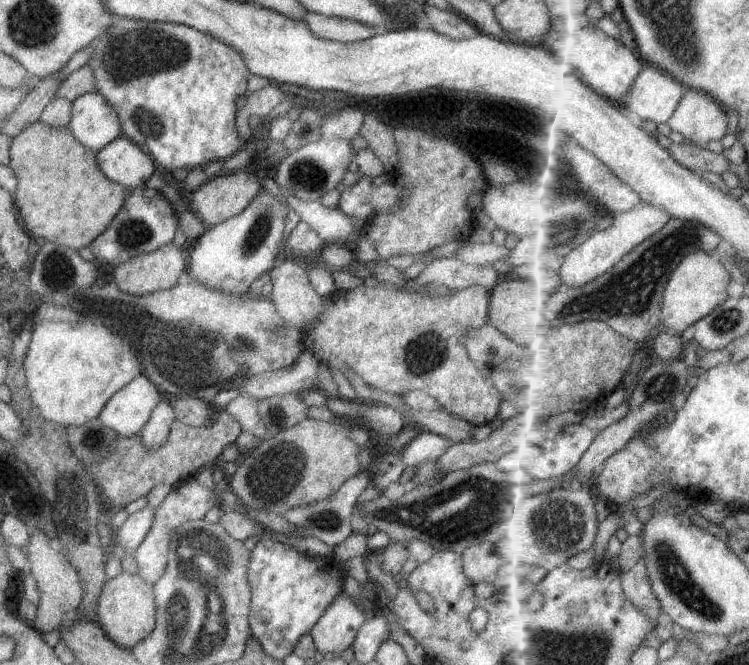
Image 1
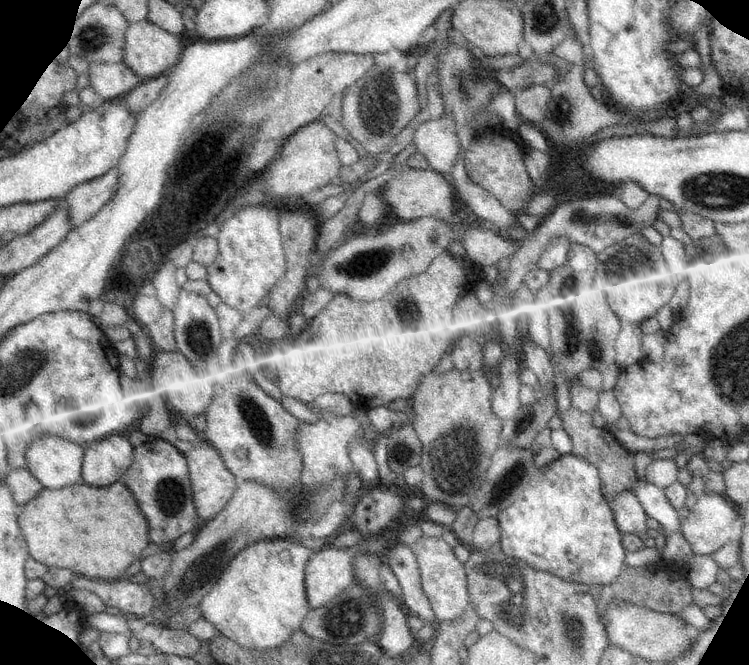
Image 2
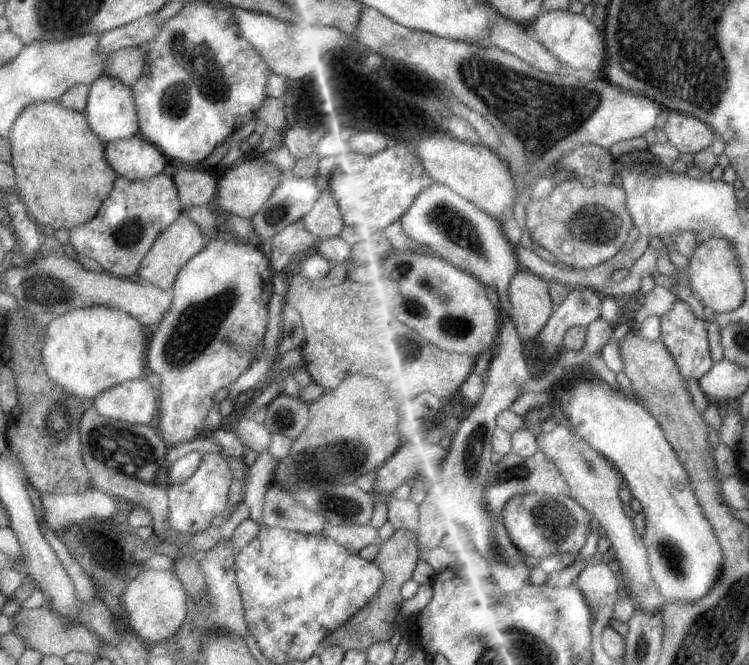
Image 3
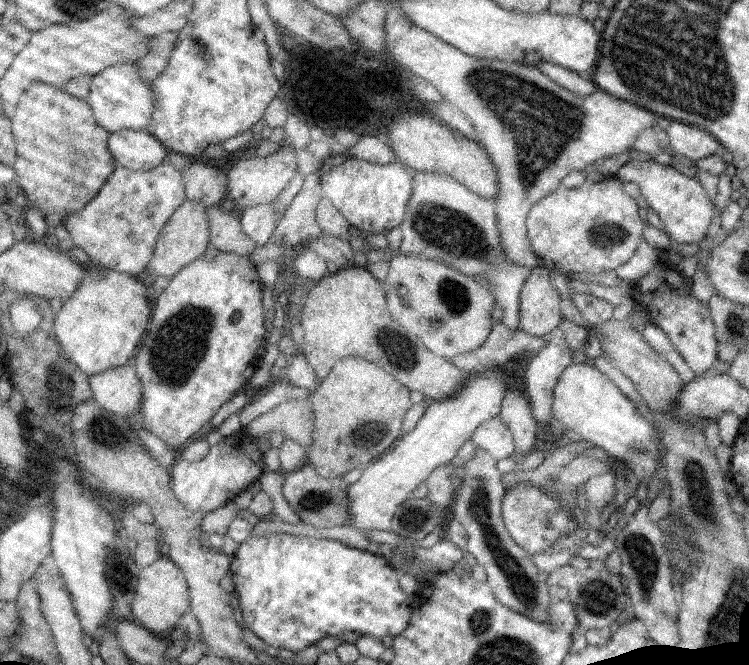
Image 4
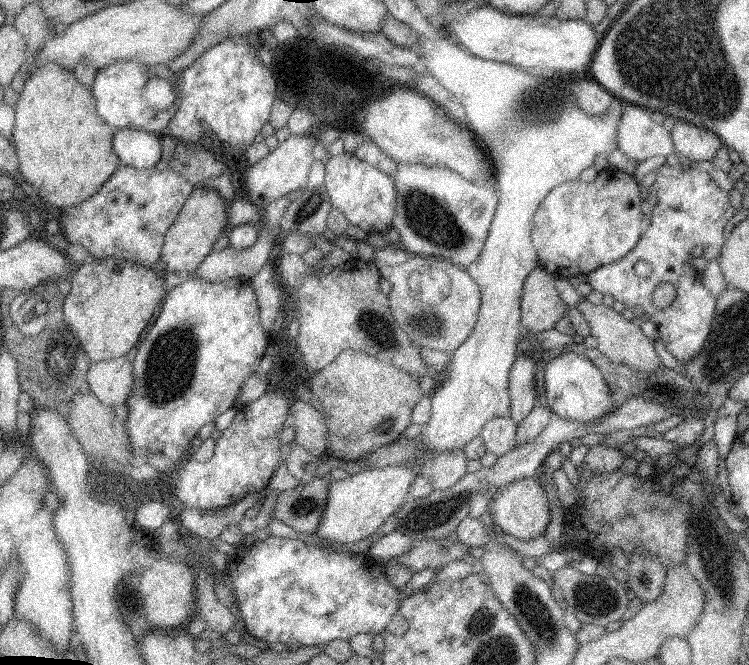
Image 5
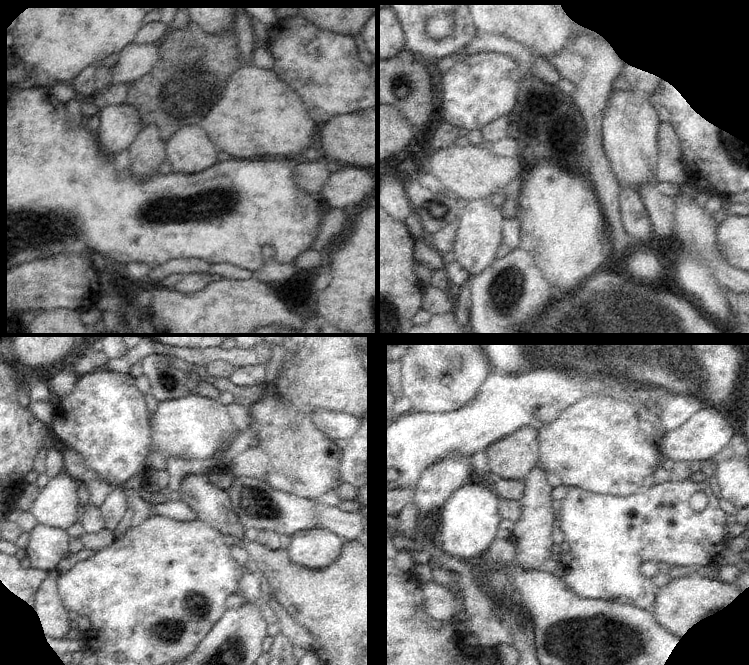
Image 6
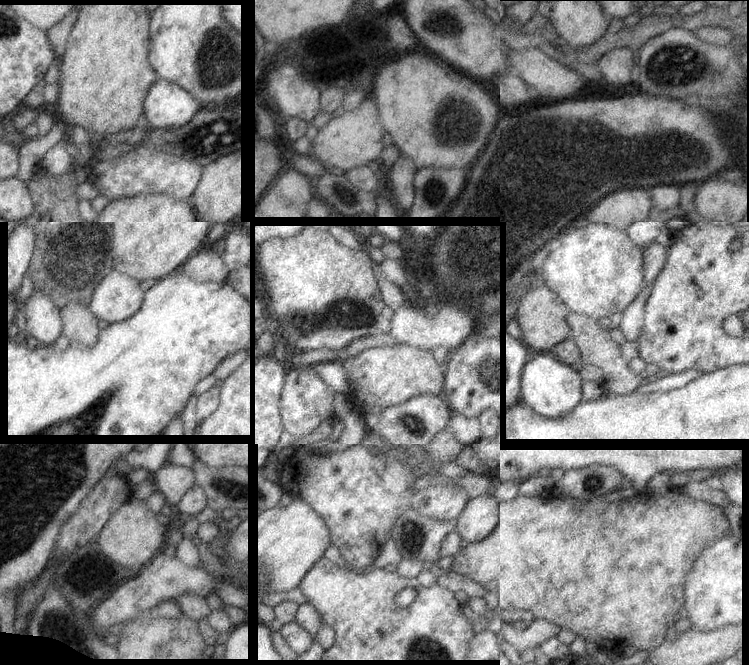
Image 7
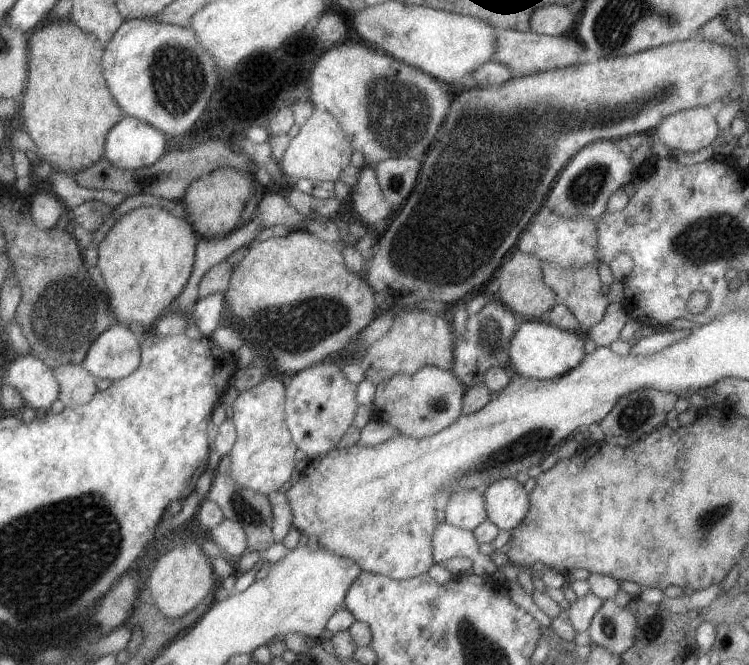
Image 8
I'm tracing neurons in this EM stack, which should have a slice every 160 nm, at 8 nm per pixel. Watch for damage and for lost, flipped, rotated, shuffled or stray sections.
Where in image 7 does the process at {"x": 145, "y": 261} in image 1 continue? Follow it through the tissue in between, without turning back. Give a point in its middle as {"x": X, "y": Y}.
{"x": 228, "y": 184}

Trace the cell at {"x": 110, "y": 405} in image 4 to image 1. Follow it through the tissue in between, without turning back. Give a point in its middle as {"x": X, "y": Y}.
{"x": 127, "y": 412}

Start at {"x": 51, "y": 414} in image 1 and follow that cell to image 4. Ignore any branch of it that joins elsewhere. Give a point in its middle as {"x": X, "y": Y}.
{"x": 99, "y": 328}

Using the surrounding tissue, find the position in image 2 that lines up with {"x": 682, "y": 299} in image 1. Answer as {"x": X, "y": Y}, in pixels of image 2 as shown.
{"x": 494, "y": 53}

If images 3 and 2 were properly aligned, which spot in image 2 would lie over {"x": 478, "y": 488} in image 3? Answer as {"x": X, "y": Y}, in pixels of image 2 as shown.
{"x": 574, "y": 316}

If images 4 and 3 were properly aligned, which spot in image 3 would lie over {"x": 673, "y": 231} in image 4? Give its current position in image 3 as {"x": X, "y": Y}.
{"x": 671, "y": 225}

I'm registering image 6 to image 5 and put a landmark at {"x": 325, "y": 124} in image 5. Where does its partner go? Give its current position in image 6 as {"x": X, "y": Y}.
{"x": 515, "y": 171}

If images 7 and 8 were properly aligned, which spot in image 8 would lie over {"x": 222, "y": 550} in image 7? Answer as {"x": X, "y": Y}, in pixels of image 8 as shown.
{"x": 271, "y": 582}

